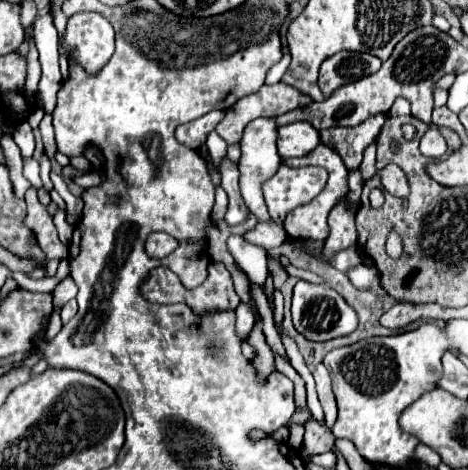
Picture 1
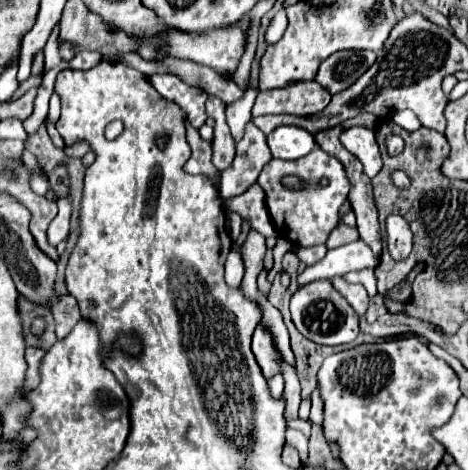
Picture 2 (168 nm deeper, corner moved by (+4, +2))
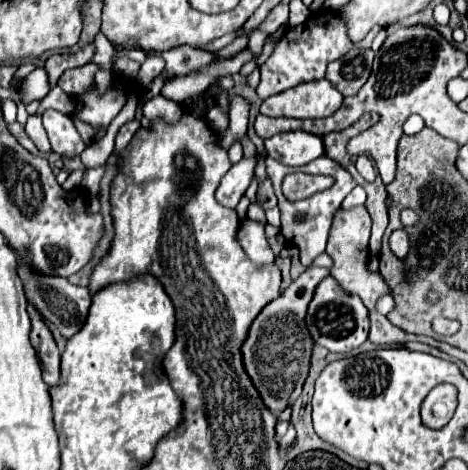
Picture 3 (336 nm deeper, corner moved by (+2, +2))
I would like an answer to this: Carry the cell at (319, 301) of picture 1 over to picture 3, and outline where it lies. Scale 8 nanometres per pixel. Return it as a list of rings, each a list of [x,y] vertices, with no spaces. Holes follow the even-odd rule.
[[[326,277],[314,291],[314,297],[308,305],[306,327],[316,345],[326,347],[334,353],[348,353],[360,347],[368,339],[368,313],[358,295],[346,293],[334,277]]]

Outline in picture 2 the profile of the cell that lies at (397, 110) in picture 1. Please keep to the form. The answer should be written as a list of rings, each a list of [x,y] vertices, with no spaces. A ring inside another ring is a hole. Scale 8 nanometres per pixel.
[[[400,111],[400,113],[396,113],[396,115],[392,117],[392,121],[398,123],[398,125],[400,125],[402,129],[406,129],[406,131],[416,131],[416,129],[422,127],[420,121],[418,121],[418,117],[416,117],[412,111]]]

